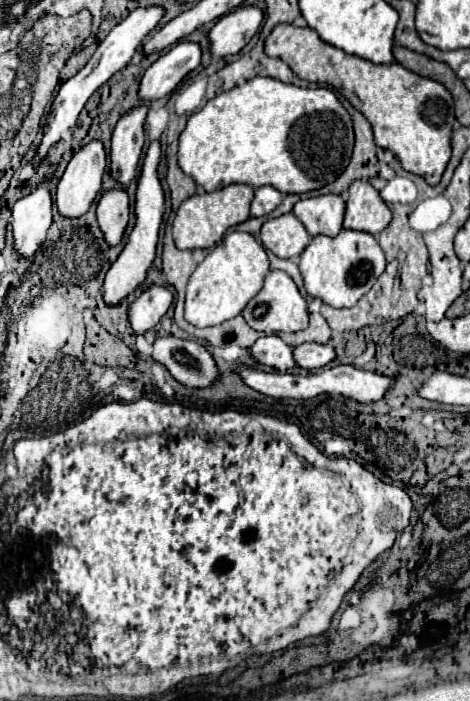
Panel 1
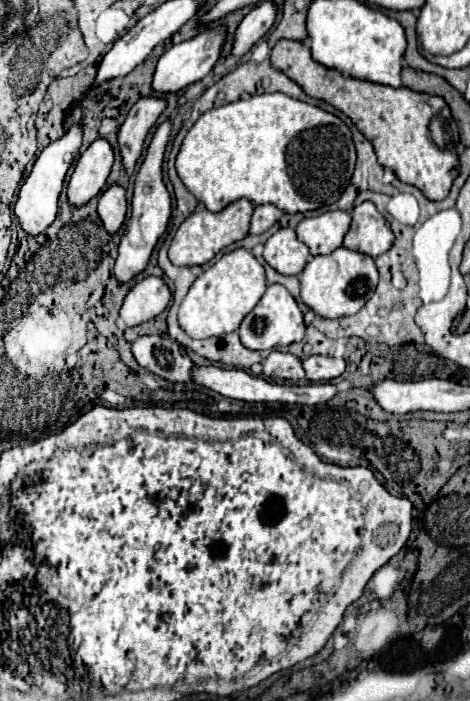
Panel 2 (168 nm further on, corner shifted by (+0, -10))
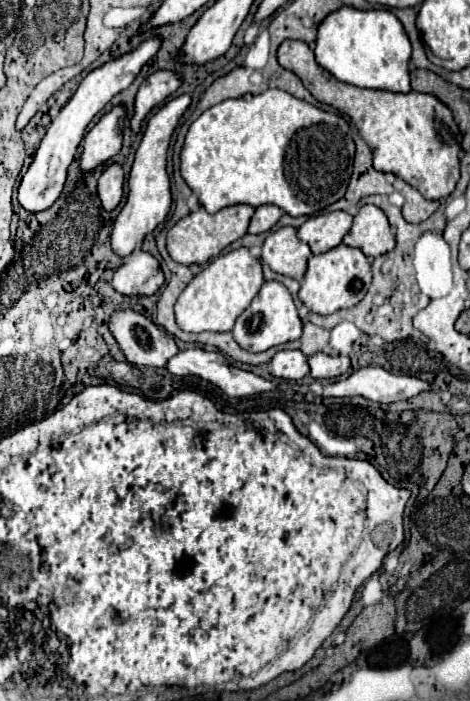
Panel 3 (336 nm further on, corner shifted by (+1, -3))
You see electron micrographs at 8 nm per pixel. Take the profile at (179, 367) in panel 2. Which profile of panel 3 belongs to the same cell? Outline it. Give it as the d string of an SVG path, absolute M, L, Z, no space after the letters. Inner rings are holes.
M134 309L116 311L116 313L110 317L108 329L110 329L110 333L114 335L116 343L120 345L124 357L126 357L130 363L146 365L146 367L164 367L166 361L178 353L178 347L176 347L174 339L172 339L164 329L156 327L148 317L144 317L142 313L134 311Z

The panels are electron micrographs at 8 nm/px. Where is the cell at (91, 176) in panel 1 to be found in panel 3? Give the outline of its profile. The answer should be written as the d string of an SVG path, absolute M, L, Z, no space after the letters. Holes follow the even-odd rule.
M124 105L112 107L104 113L98 123L84 137L84 153L80 159L80 169L84 173L96 169L106 159L112 159L122 149L122 129L120 119L126 115Z

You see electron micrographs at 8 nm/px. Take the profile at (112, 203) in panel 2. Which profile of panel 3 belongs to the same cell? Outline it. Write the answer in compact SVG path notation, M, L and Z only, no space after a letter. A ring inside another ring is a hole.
M112 163L104 169L104 173L98 179L98 197L102 201L102 207L106 211L112 211L118 207L124 195L124 169L118 163Z

